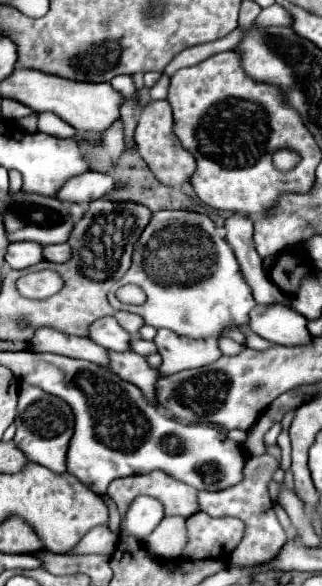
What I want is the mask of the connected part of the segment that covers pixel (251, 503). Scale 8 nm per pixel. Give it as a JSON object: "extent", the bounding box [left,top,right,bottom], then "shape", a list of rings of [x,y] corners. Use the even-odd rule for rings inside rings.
{"extent":[199,455,287,567],"shape":[[[259,455],[259,457],[251,457],[245,465],[245,479],[243,483],[237,483],[229,489],[223,491],[201,491],[199,493],[199,505],[201,511],[213,515],[213,517],[237,517],[245,523],[245,535],[241,539],[241,543],[237,545],[237,549],[229,555],[229,563],[231,565],[241,565],[241,567],[253,567],[253,565],[261,565],[271,561],[277,551],[285,545],[287,535],[273,511],[273,503],[269,497],[269,481],[273,479],[273,473],[279,469],[279,461],[271,455]]]}

